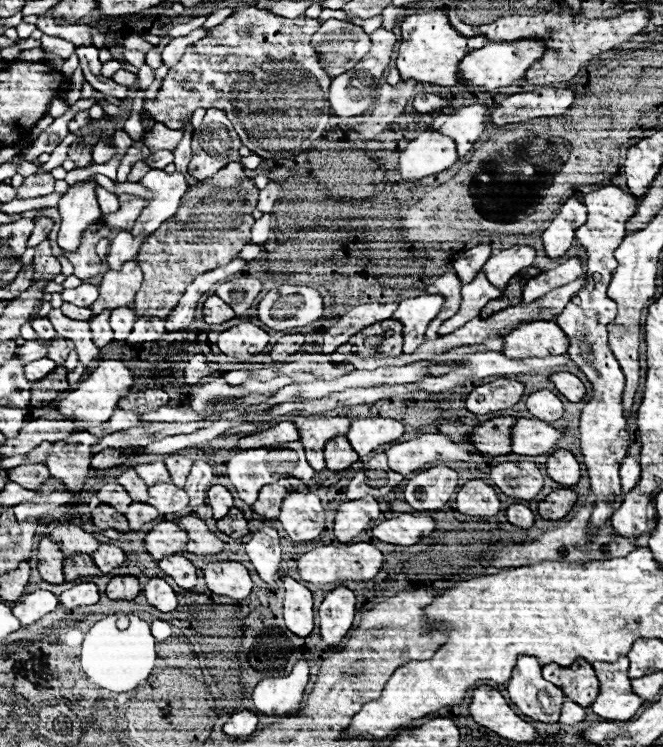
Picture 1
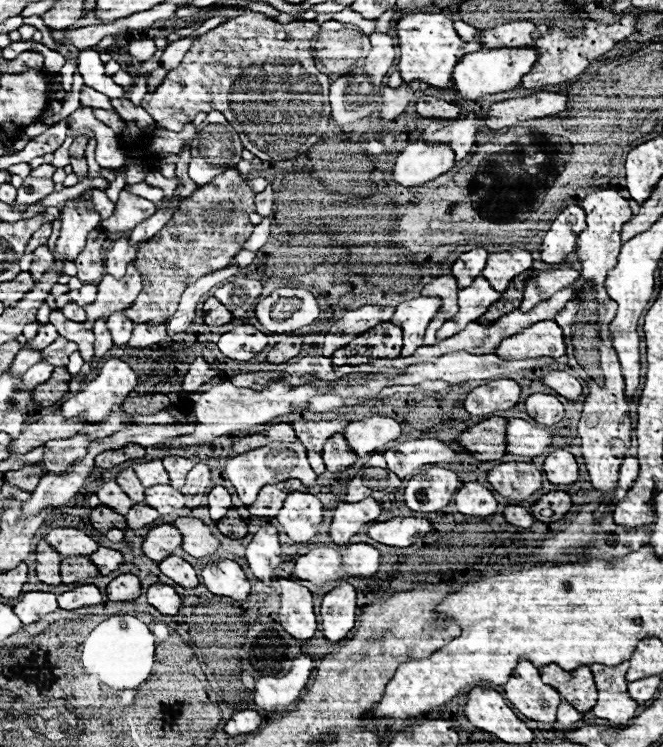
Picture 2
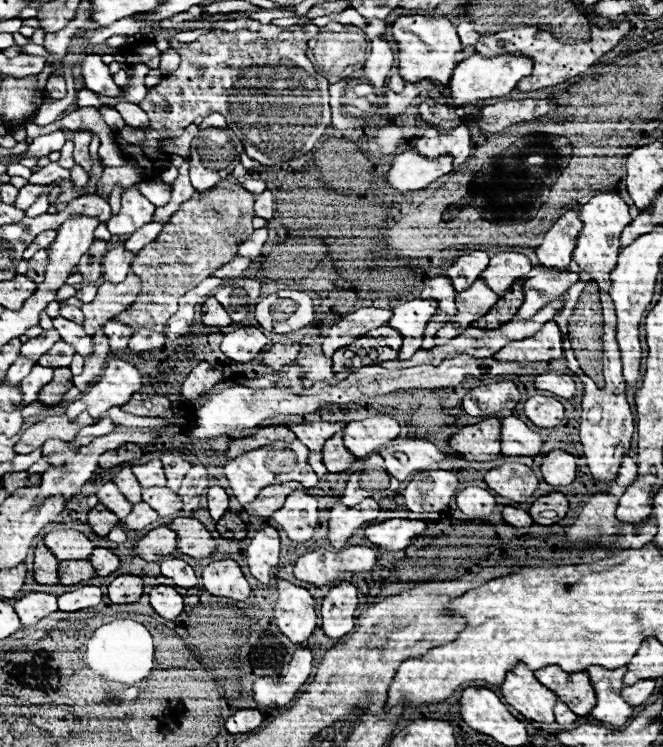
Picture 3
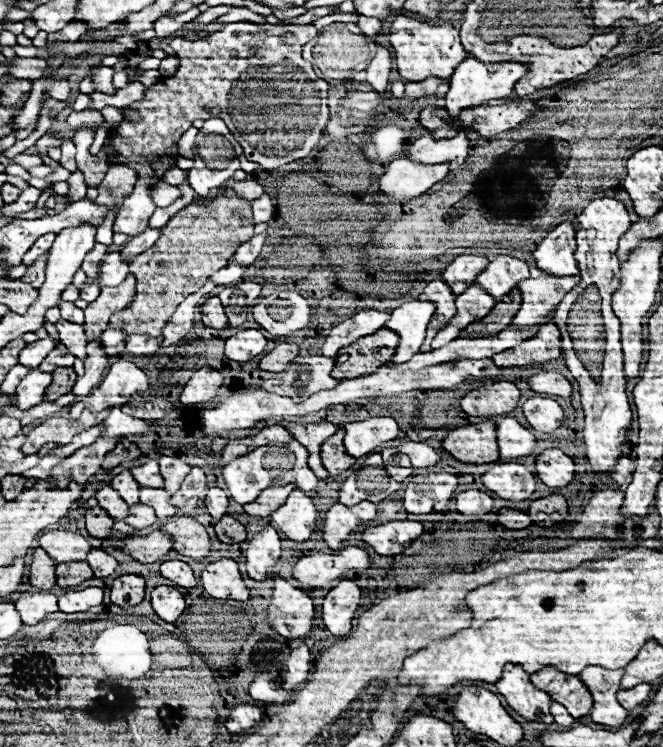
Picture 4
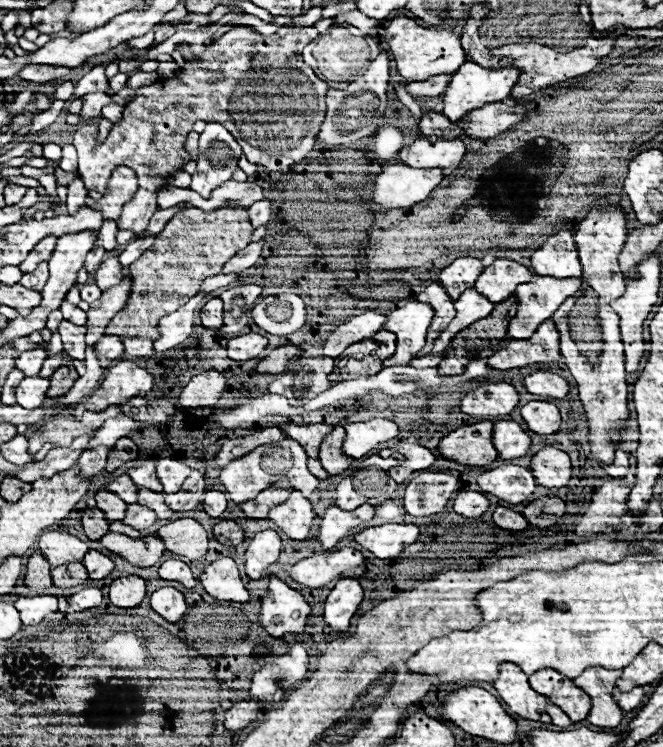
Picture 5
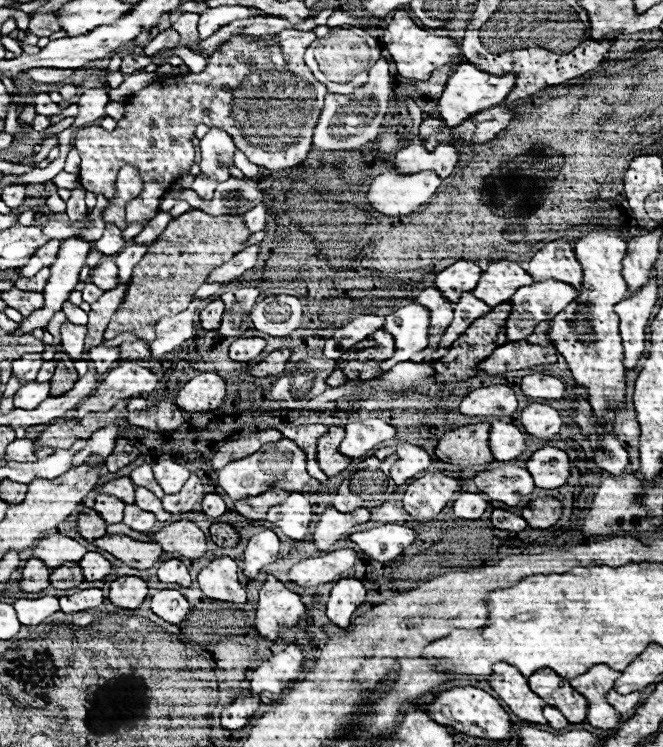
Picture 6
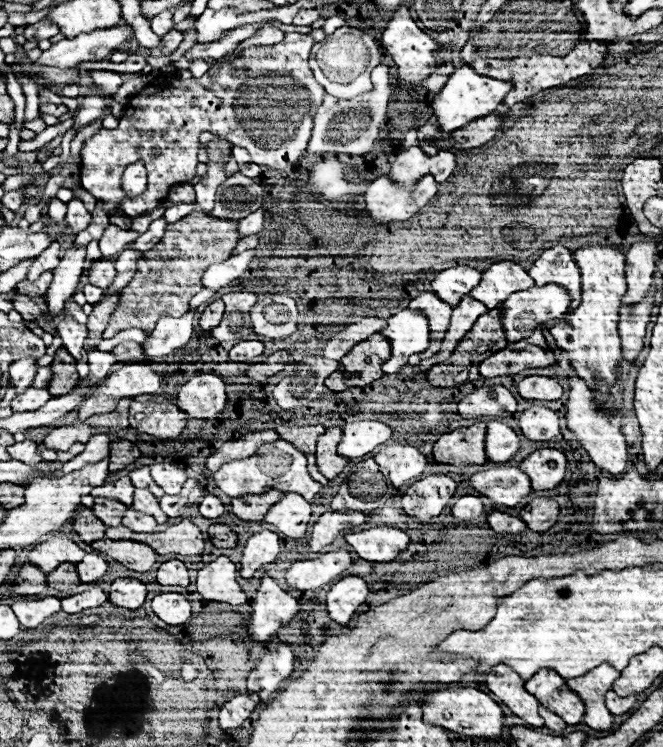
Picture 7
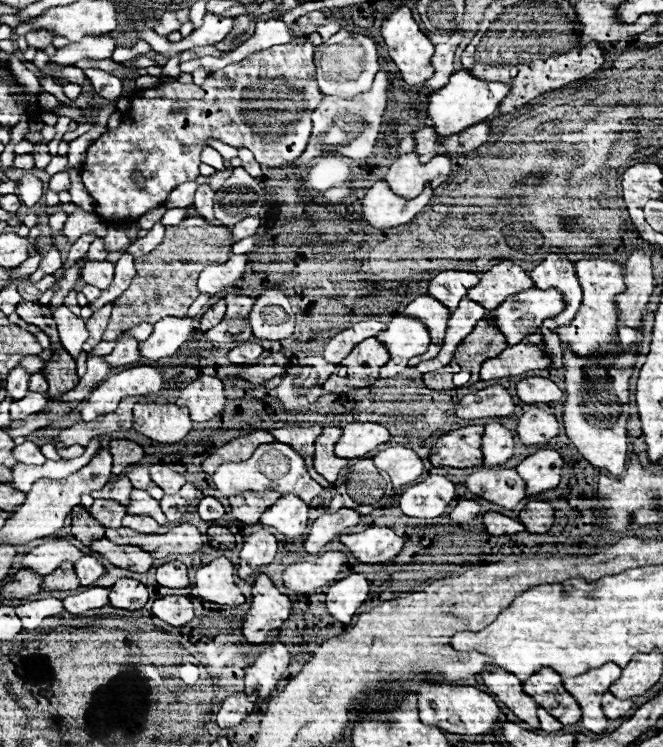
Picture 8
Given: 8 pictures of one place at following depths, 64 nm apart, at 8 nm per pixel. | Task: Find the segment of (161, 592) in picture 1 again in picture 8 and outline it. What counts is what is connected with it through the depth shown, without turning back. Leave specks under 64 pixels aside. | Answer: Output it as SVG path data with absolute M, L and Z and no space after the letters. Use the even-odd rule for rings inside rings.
M162 596L154 600L152 614L172 626L184 626L194 618L194 608L186 596Z

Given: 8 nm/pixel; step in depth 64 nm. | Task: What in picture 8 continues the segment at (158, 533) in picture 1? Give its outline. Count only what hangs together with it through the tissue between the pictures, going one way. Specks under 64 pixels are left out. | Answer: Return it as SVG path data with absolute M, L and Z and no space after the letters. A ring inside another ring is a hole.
M102 538L102 540L94 540L88 548L92 552L102 554L116 568L124 568L132 572L146 572L152 566L152 556L138 546L118 546Z

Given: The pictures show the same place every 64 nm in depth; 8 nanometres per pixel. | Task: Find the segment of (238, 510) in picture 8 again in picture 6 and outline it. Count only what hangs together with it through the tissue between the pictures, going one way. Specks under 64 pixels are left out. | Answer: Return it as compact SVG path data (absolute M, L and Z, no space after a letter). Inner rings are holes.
M272 488L272 490L264 492L264 494L238 500L238 502L236 502L236 512L242 514L244 518L248 518L248 520L264 520L264 518L266 518L266 512L268 512L274 504L280 504L282 500L286 500L286 496L288 496L288 492Z

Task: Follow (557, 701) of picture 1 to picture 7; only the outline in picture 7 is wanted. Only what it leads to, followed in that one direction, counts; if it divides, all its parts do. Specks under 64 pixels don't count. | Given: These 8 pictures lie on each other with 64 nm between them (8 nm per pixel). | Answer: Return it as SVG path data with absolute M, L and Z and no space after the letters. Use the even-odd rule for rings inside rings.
M494 666L486 674L488 688L522 720L526 720L530 726L542 726L542 718L538 716L538 700L524 690L524 680L518 678L518 674L512 668L506 666Z

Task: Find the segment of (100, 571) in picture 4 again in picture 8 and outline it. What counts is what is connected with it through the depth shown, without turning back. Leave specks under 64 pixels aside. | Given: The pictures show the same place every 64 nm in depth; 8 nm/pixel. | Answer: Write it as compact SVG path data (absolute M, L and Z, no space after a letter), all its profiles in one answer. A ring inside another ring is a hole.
M82 556L82 558L74 564L74 570L76 570L82 586L94 584L94 582L104 574L104 566L102 566L94 556Z

